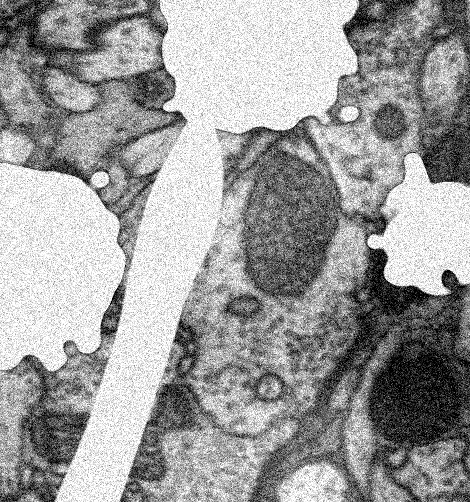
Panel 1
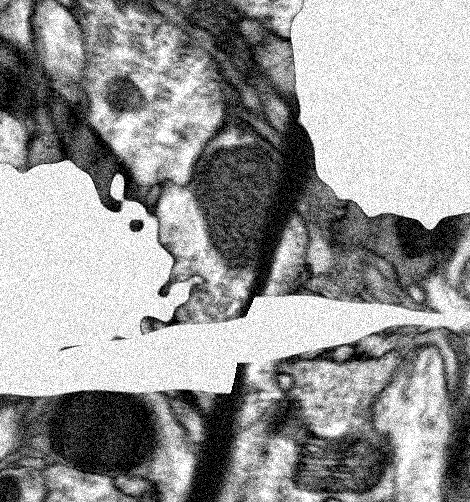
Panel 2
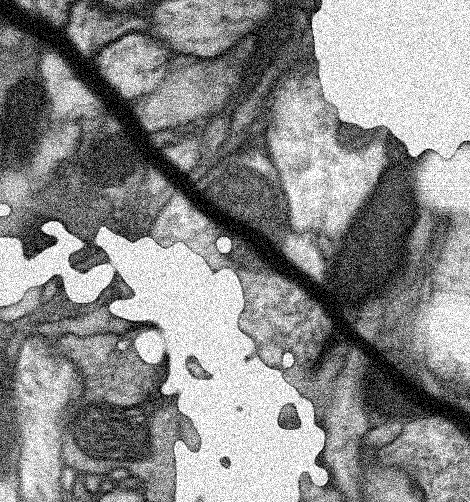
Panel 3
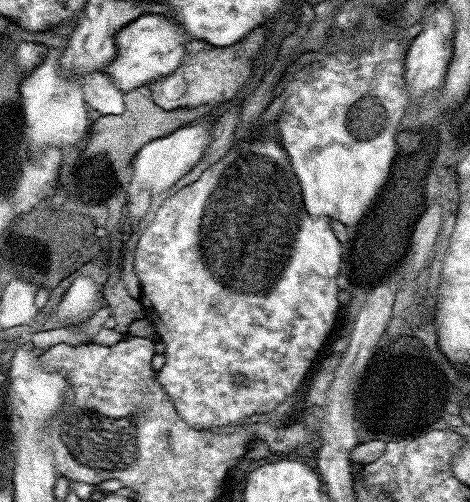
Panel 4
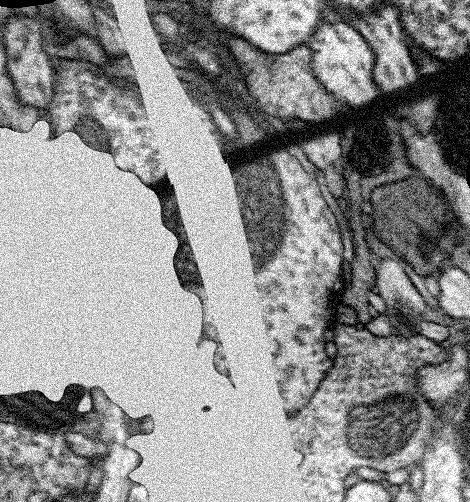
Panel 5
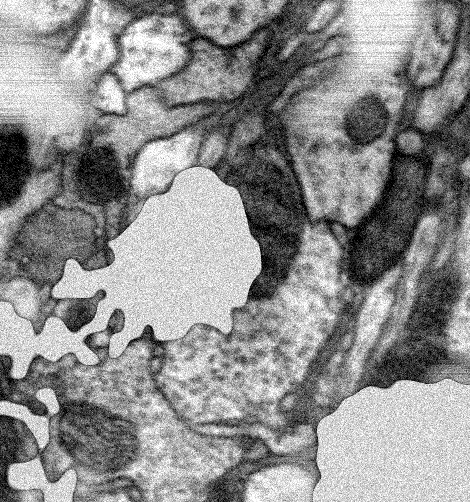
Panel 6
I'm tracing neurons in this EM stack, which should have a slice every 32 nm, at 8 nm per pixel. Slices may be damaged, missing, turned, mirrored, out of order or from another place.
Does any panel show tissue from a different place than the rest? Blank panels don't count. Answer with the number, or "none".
none

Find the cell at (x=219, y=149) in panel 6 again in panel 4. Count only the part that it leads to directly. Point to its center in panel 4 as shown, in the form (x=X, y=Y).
(x=222, y=139)

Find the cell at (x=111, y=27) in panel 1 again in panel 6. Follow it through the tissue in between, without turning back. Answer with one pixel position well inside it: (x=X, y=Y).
(x=156, y=46)

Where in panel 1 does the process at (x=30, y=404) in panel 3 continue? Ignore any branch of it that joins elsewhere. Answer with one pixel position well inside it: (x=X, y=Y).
(x=1, y=391)

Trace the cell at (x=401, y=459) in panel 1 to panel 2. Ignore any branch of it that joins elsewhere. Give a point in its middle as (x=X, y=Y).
(x=132, y=486)

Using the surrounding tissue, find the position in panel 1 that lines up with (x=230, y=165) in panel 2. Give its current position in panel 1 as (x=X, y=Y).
(x=307, y=182)

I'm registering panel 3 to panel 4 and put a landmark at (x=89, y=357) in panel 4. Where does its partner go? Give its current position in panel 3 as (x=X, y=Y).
(x=98, y=347)

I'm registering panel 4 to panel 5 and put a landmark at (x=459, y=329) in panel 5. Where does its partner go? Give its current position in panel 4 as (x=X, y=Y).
(x=22, y=337)

